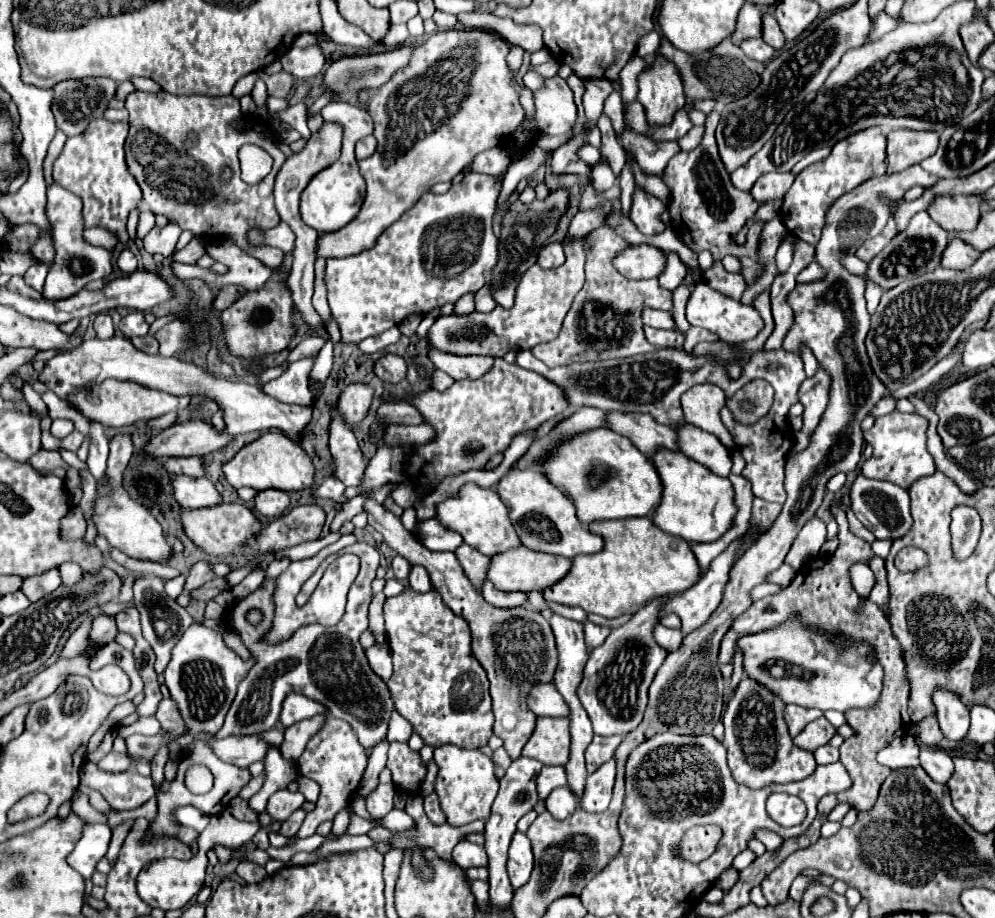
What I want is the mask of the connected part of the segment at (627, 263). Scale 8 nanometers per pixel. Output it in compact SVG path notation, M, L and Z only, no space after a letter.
M630 245L612 261L616 271L630 279L652 279L664 271L666 257L658 247L652 245Z

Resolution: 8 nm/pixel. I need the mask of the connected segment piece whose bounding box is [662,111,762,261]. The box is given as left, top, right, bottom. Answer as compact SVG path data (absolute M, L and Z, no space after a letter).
M712 111L706 117L706 135L702 143L690 153L678 153L676 157L672 157L662 173L662 179L670 189L670 201L666 209L668 209L670 225L674 233L694 253L710 251L714 261L720 261L724 255L734 255L734 257L744 255L742 251L744 247L736 245L734 235L746 225L748 219L754 217L754 213L762 205L750 193L736 189L732 181L722 175L726 169L724 165L720 167L722 161L714 139L714 129L718 125L718 119L720 115Z

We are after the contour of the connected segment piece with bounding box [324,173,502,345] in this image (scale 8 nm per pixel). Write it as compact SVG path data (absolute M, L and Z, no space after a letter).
M468 173L462 177L462 181L458 183L452 183L450 191L446 191L444 195L436 195L436 193L424 193L418 203L408 209L408 213L404 213L400 217L400 221L392 223L378 239L376 239L376 245L372 249L364 249L352 257L344 257L344 259L328 259L326 261L326 273L324 273L324 283L326 283L326 289L328 289L328 305L330 305L330 311L332 311L332 317L336 319L338 327L340 327L340 335L342 335L342 343L346 345L358 345L362 339L366 337L372 337L372 335L380 335L386 327L392 327L392 325L398 325L402 323L406 317L410 315L426 315L430 313L432 309L436 307L442 307L446 303L454 303L456 299L460 299L462 295L466 293L476 293L480 289L480 285L484 285L490 269L496 265L496 257L498 257L498 239L492 231L492 215L496 211L496 199L500 195L500 189L502 189L502 181L496 181L494 175L480 175L480 173Z

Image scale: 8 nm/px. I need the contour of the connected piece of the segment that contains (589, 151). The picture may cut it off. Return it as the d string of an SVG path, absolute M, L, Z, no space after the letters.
M592 145L582 147L578 155L580 155L588 165L594 165L594 163L598 163L598 161L600 161L600 151L598 151L596 147L592 147Z

